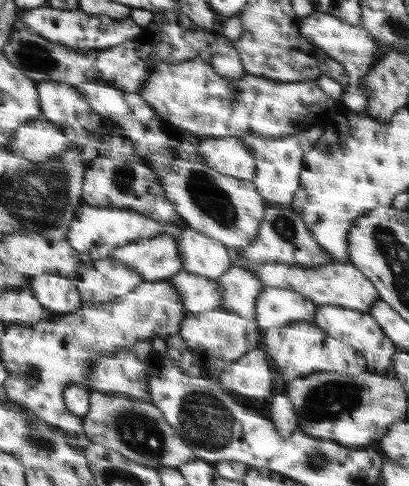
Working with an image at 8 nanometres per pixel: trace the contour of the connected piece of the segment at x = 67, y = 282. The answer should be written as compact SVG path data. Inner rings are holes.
M57 273L30 276L29 289L39 304L55 313L66 314L84 306L77 283L69 276Z

